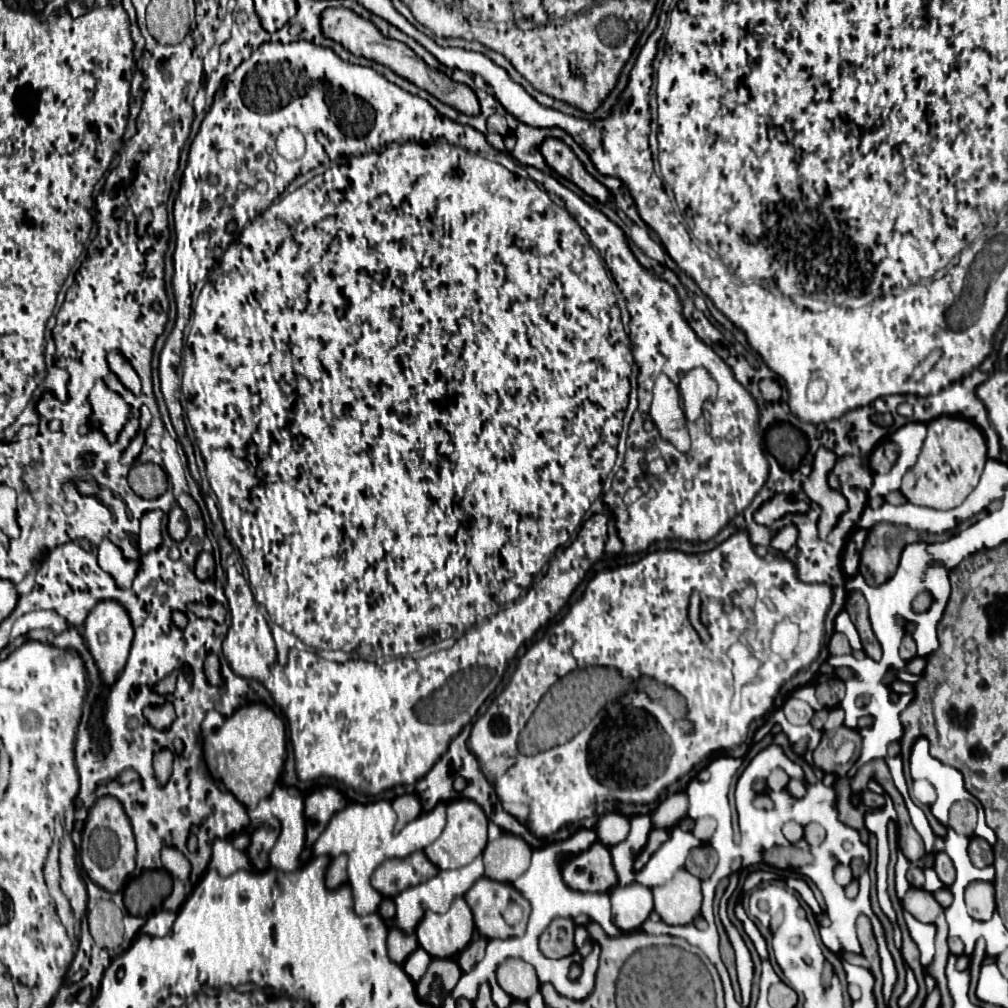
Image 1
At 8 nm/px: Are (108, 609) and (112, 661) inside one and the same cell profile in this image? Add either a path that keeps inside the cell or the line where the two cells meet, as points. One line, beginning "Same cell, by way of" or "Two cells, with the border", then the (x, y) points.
Same cell, by way of (115, 626), (113, 639)

